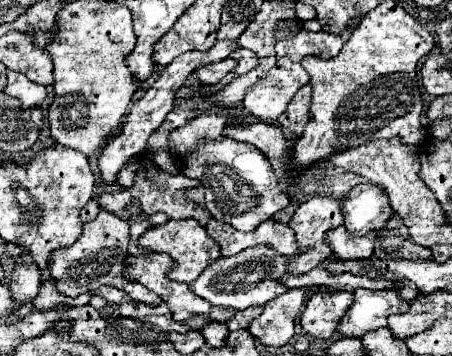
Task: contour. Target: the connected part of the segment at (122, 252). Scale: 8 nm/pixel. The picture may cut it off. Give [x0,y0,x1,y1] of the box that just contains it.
[46,211,160,305]

